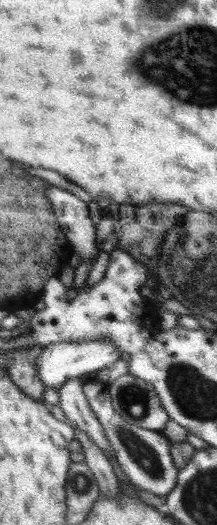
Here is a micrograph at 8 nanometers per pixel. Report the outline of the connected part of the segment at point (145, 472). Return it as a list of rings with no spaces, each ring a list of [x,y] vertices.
[[[100,381],[84,383],[82,389],[91,410],[103,427],[105,438],[109,440],[114,458],[119,463],[121,470],[127,475],[127,478],[137,488],[159,496],[168,495],[175,488],[178,477],[178,469],[173,463],[171,453],[169,453],[171,442],[163,437],[159,431],[135,426],[121,418],[113,408],[108,387],[107,382]]]

